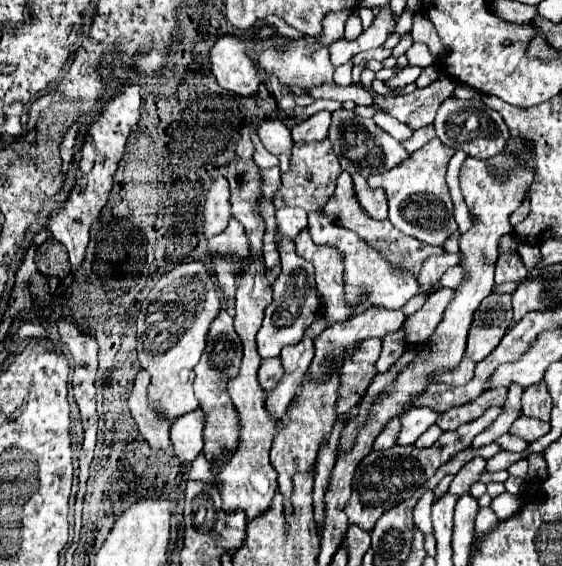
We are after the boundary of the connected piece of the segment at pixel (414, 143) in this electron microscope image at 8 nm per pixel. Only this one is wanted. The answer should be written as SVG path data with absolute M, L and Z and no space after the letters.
M426 125L426 127L416 129L408 141L402 141L402 145L404 145L404 149L406 149L408 153L412 153L412 151L420 149L424 143L428 143L428 139L432 139L434 135L436 135L436 133L434 133L434 127Z

